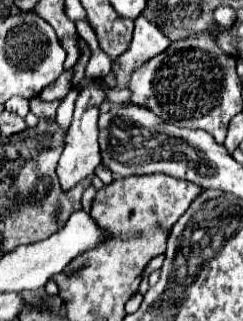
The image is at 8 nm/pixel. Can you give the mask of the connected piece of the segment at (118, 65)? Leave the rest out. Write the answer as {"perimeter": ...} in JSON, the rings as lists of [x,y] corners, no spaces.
{"perimeter":[[[139,16],[135,20],[135,32],[133,32],[133,42],[129,46],[129,50],[119,56],[113,64],[113,72],[117,76],[117,88],[125,88],[127,80],[129,80],[129,72],[133,72],[133,68],[145,64],[145,60],[149,60],[151,56],[161,54],[161,50],[165,50],[169,46],[169,40],[165,38],[165,34],[145,16]]]}

